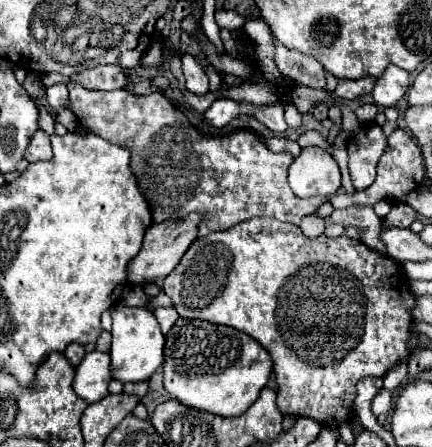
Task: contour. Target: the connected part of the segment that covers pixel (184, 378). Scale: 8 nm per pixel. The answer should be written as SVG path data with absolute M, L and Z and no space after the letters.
M179 319L165 341L165 389L167 393L195 409L213 415L237 417L253 405L273 371L271 355L249 335L209 321Z

